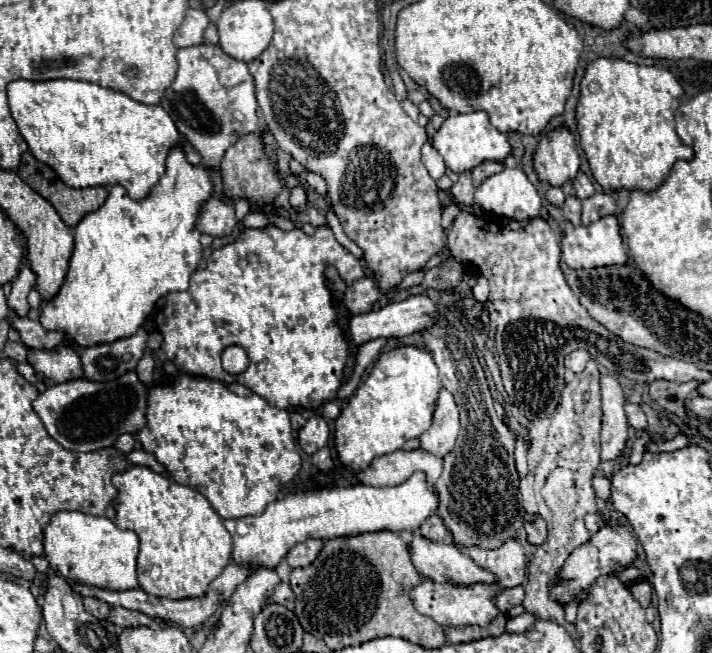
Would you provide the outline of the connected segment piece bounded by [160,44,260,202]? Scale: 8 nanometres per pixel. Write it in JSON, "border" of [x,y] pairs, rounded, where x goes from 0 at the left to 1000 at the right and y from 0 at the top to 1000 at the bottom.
{"border":[[[306,67],[253,74],[247,89],[250,89],[247,123],[233,138],[225,159],[228,165],[233,165],[233,172],[239,172],[239,181],[244,184],[256,208],[264,214],[264,221],[284,236],[287,242],[284,251],[295,260],[301,300],[320,309],[323,303],[315,297],[312,288],[309,245],[315,233],[326,221],[331,221],[343,205],[365,199],[357,119],[346,95],[320,86]]]}

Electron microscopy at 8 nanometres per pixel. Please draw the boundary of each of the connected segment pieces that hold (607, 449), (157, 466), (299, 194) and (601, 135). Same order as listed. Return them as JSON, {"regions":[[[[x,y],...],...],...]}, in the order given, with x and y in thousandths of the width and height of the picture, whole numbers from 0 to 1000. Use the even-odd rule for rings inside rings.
{"regions":[[[[848,573],[846,591],[846,692],[843,704],[862,704],[879,683],[882,674],[882,640],[876,631],[876,597],[868,582]]],[[[185,689],[183,695],[180,695],[180,704],[185,708],[185,711],[194,711],[194,714],[208,714],[208,717],[213,717],[216,723],[222,723],[222,726],[236,726],[233,723],[233,717],[216,701],[216,695],[213,692],[205,692],[205,689]]],[[[404,270],[404,273],[402,273],[402,282],[410,288],[410,300],[407,300],[410,315],[413,315],[416,322],[427,322],[427,319],[430,319],[430,294],[427,294],[427,288],[421,285],[419,273],[416,273],[416,270]]],[[[840,89],[826,101],[823,116],[817,123],[809,184],[812,184],[817,230],[823,233],[834,273],[848,291],[896,288],[913,294],[935,276],[949,245],[969,245],[975,239],[975,230],[969,224],[961,224],[947,199],[947,175],[955,162],[958,147],[961,135],[955,132],[952,119],[941,107],[927,101],[902,101],[868,89]],[[831,126],[840,129],[834,141],[826,135]]]]}

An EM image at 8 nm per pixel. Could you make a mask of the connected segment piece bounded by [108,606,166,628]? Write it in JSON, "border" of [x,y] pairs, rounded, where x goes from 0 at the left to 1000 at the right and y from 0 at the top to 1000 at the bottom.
{"border":[[[157,931],[157,940],[152,946],[157,956],[169,962],[183,962],[183,959],[208,959],[208,962],[228,962],[233,953],[228,946],[213,946],[191,934],[177,934],[177,931]]]}

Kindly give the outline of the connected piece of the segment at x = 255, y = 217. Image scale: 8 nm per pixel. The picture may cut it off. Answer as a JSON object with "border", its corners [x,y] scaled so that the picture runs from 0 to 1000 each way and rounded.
{"border":[[[351,322],[351,325],[343,331],[340,343],[343,343],[346,349],[371,349],[374,343],[379,343],[379,337],[376,337],[365,322]]]}

